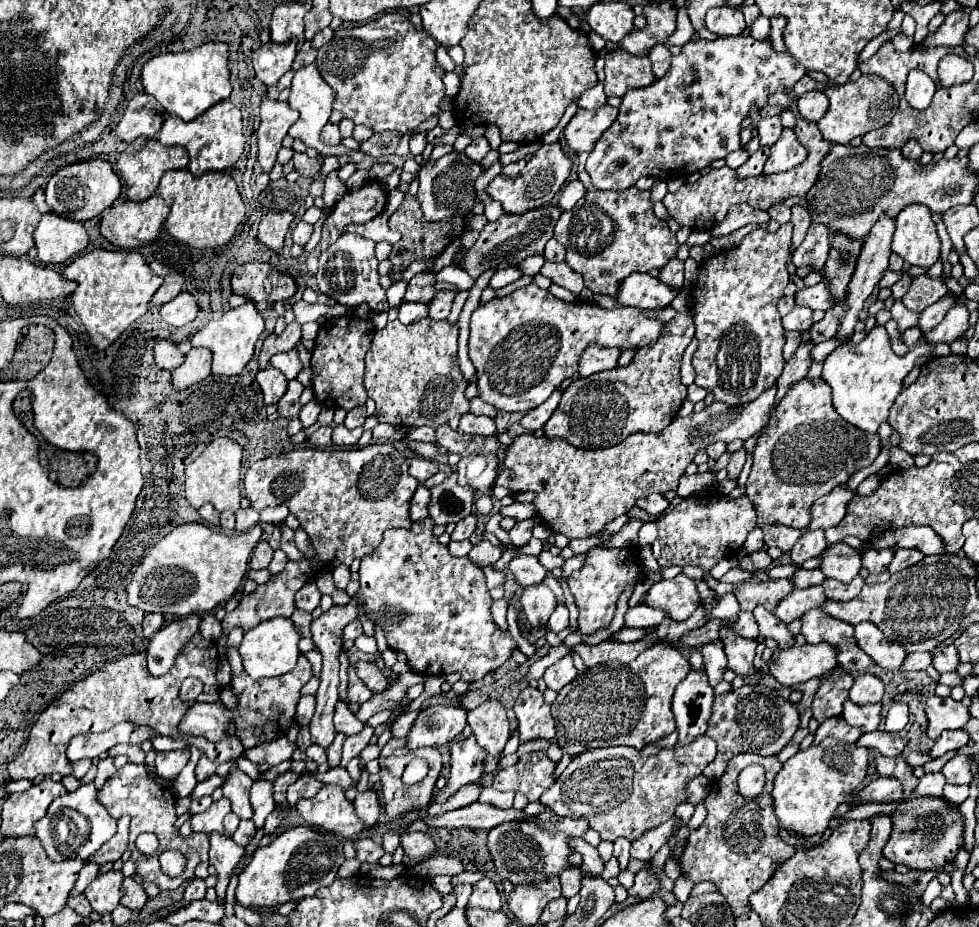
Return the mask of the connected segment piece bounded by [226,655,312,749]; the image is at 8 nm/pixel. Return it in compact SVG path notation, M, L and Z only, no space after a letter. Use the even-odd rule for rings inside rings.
M300 655L300 659L298 659L298 663L296 663L296 667L294 667L294 671L290 671L290 673L286 673L286 675L280 675L280 677L274 677L274 679L260 679L260 681L254 681L254 679L250 679L244 671L240 673L240 675L234 675L232 677L232 689L234 689L234 693L236 693L236 697L238 697L238 709L236 711L226 711L226 719L230 719L230 721L234 721L236 723L236 727L240 727L240 729L250 729L250 731L238 731L238 737L240 737L240 741L242 741L242 745L248 749L248 747L254 747L256 743L260 743L260 741L272 741L272 739L276 739L276 737L282 737L282 735L286 735L286 731L288 731L288 727L294 723L294 709L296 709L296 703L298 703L298 699L300 699L300 689L302 689L302 685L304 683L308 683L310 681L310 677L312 677L312 665L310 665L310 661L304 657L304 655ZM286 723L286 731L270 731L270 729L278 729L278 727L282 727Z

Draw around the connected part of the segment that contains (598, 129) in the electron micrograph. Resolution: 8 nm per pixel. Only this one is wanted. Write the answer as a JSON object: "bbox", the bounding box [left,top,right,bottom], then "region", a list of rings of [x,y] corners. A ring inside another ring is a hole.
{"bbox":[564,105,618,155],"region":[[[610,105],[598,109],[578,109],[578,113],[570,119],[570,123],[564,129],[570,151],[576,155],[582,151],[592,151],[594,143],[614,123],[616,115],[618,109]]]}

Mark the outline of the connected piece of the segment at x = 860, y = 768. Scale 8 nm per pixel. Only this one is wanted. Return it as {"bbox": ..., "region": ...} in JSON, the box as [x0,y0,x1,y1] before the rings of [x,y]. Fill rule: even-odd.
{"bbox":[774,737,868,835],"region":[[[828,737],[818,745],[790,757],[774,779],[774,811],[780,825],[800,835],[822,835],[840,803],[844,803],[866,779],[868,749]]]}

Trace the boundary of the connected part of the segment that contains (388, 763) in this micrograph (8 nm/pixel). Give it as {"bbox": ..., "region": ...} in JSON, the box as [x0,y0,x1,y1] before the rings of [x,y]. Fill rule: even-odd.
{"bbox":[380,739,442,819],"region":[[[390,739],[386,743],[386,747],[380,751],[380,783],[382,783],[382,797],[384,797],[384,807],[386,807],[386,815],[390,819],[398,819],[398,815],[410,811],[410,809],[424,809],[430,799],[432,799],[432,789],[436,785],[436,779],[440,775],[440,769],[442,769],[442,755],[438,749],[416,749],[416,751],[410,751],[406,749],[406,739]],[[412,757],[420,757],[428,763],[430,771],[428,775],[420,781],[420,783],[414,783],[414,785],[406,785],[402,781],[402,773],[406,769],[406,765],[412,761]]]}

